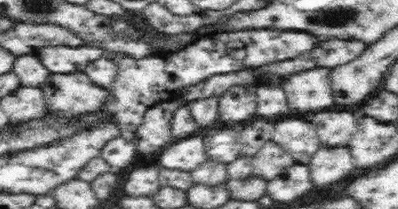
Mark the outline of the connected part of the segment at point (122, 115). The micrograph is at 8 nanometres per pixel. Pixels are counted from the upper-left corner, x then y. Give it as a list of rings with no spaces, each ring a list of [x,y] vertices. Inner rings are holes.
[[[254,29],[216,33],[214,37],[194,41],[180,53],[172,53],[166,57],[160,55],[134,59],[126,53],[114,53],[112,59],[118,65],[118,77],[110,89],[110,103],[102,111],[114,118],[122,131],[130,135],[142,123],[145,111],[154,106],[156,101],[175,99],[182,88],[196,85],[210,76],[234,73],[248,67],[260,67],[272,61],[284,61],[298,55],[306,55],[316,42],[318,41],[314,37],[306,33],[278,33],[272,29]]]

